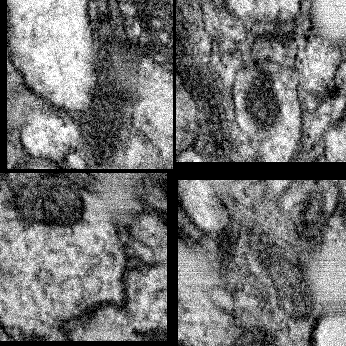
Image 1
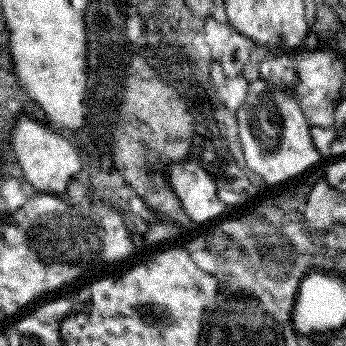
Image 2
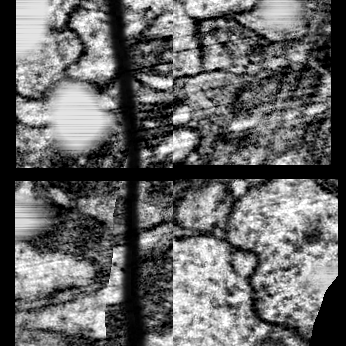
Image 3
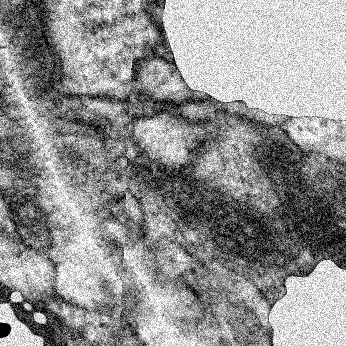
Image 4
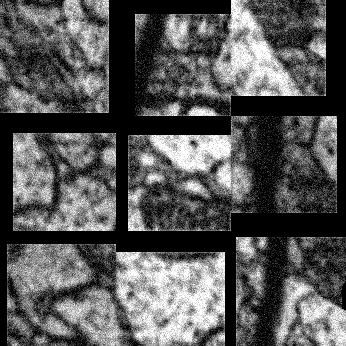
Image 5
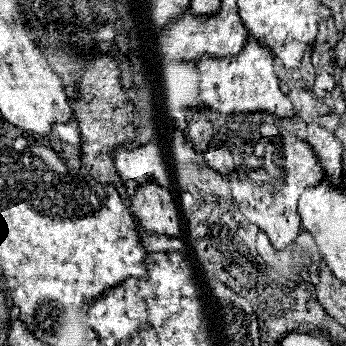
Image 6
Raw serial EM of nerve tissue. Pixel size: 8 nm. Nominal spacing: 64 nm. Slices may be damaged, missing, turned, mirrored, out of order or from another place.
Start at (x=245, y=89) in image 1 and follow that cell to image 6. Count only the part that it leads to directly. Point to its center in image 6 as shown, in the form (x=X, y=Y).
(x=267, y=190)

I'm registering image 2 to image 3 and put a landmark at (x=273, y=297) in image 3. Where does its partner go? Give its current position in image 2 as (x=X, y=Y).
(x=81, y=329)

